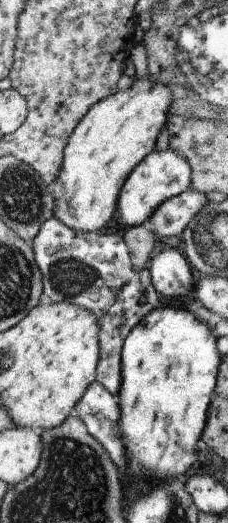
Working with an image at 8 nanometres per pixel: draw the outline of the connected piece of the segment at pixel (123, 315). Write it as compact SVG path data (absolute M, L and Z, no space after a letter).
M54 216L42 224L31 244L43 276L44 299L56 304L68 302L96 316L100 328L97 381L117 396L122 384L121 350L126 336L146 314L163 305L151 283L150 268L138 272L132 268L128 245L119 232L78 232Z

